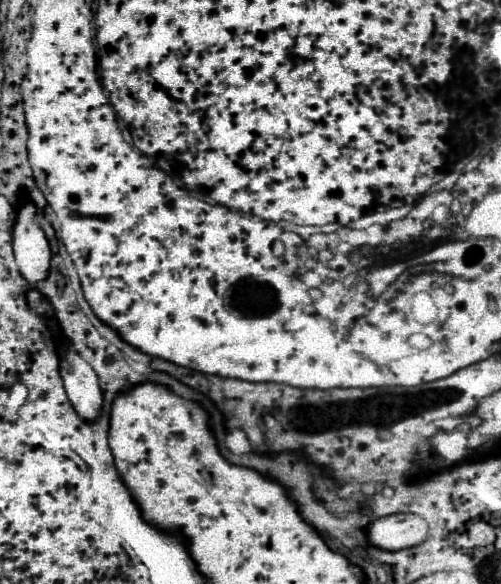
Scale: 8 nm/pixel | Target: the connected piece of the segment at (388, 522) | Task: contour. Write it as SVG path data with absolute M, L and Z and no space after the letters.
M392 514L378 518L366 528L370 544L384 550L418 546L428 536L428 522L416 514Z

